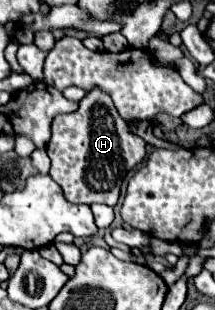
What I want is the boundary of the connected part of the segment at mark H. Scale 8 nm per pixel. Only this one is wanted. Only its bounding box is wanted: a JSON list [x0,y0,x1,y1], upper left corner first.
[47,88,145,206]

